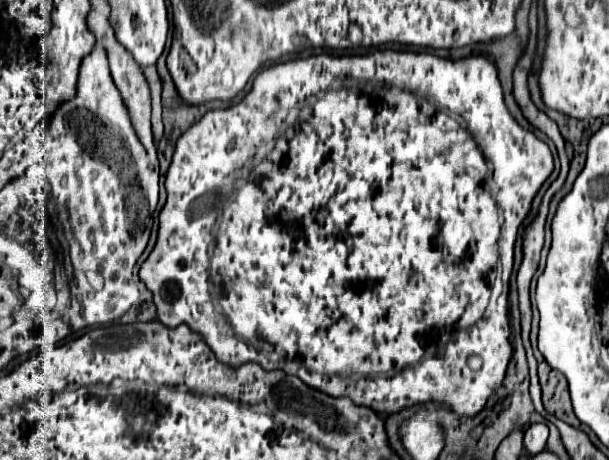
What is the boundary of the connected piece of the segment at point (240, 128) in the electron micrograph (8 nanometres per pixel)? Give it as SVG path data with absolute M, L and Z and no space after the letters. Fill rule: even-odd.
M386 49L375 50L367 55L332 56L329 53L321 53L307 58L292 59L285 64L265 68L261 74L257 74L251 92L239 104L235 104L227 110L207 112L197 124L193 124L179 138L175 154L173 154L173 162L167 172L167 182L165 182L167 202L159 214L159 238L157 238L157 244L153 250L187 250L187 252L179 254L181 256L179 262L165 264L163 272L159 272L159 270L151 272L155 276L145 274L145 276L141 276L141 280L153 292L153 302L157 306L157 318L165 326L175 328L181 322L189 324L191 330L195 330L203 336L203 340L209 344L209 348L215 352L215 356L229 366L239 366L245 362L259 362L265 370L283 368L291 374L295 372L295 376L301 376L309 386L319 388L321 392L325 392L325 374L327 374L327 394L329 396L349 396L355 404L369 406L369 408L377 410L379 414L393 414L393 412L399 412L401 408L421 404L427 400L435 400L435 402L451 404L451 408L459 414L459 418L469 418L471 414L479 412L485 406L485 402L493 394L495 386L499 386L499 382L503 382L503 378L505 378L505 368L507 368L509 358L513 353L512 344L509 342L511 327L508 308L509 281L513 271L513 246L515 246L517 230L531 210L535 192L549 178L551 172L553 172L553 156L551 156L549 146L545 142L541 142L531 130L521 128L515 122L515 118L509 114L505 100L503 100L501 82L497 78L497 68L488 57L483 57L482 54L452 60L437 57L426 51L407 52ZM349 76L357 78L355 86L329 92L331 82L335 82L339 78L349 78ZM387 78L409 80L409 84L405 84L405 88L401 88L401 86L391 84L391 80L387 80ZM319 92L327 92L327 94L311 106L313 108L311 118L305 118L303 124L297 124L299 132L295 126L295 130L293 130L293 134L289 134L289 138L279 136L279 146L275 146L275 150L269 156L273 160L273 168L271 170L261 170L261 168L255 170L251 174L249 182L245 184L245 188L241 188L237 192L237 196L225 206L225 210L221 212L221 216L217 220L217 210L215 210L215 206L211 206L215 202L209 200L205 204L205 196L209 196L213 192L225 196L233 193L235 182L237 182L237 188L243 184L242 178L241 180L235 178L233 148L243 148L243 144L249 144L247 134L255 132L253 128L267 128L271 124L277 124L277 128L283 128L287 114L291 110L301 108L299 104L303 104L311 96L317 96ZM497 210L498 218L500 213L504 217L504 222L501 224L501 238L499 237ZM435 254L441 254L441 256L453 254L453 266L449 266L449 268L443 266L443 260L441 260L441 266L435 266L435 264L439 264L439 262L433 262ZM491 271L494 271L496 279L501 278L503 283L503 290L497 300L493 299L493 295L496 294L491 294L493 284L489 284L489 280L487 280ZM469 292L473 294L475 308L471 308L471 298L467 298ZM491 305L494 307L493 313L484 316L485 308L489 308ZM221 314L227 320L227 324L221 324ZM265 346L271 346L271 350L275 350L279 354L281 360L277 364L269 360Z

